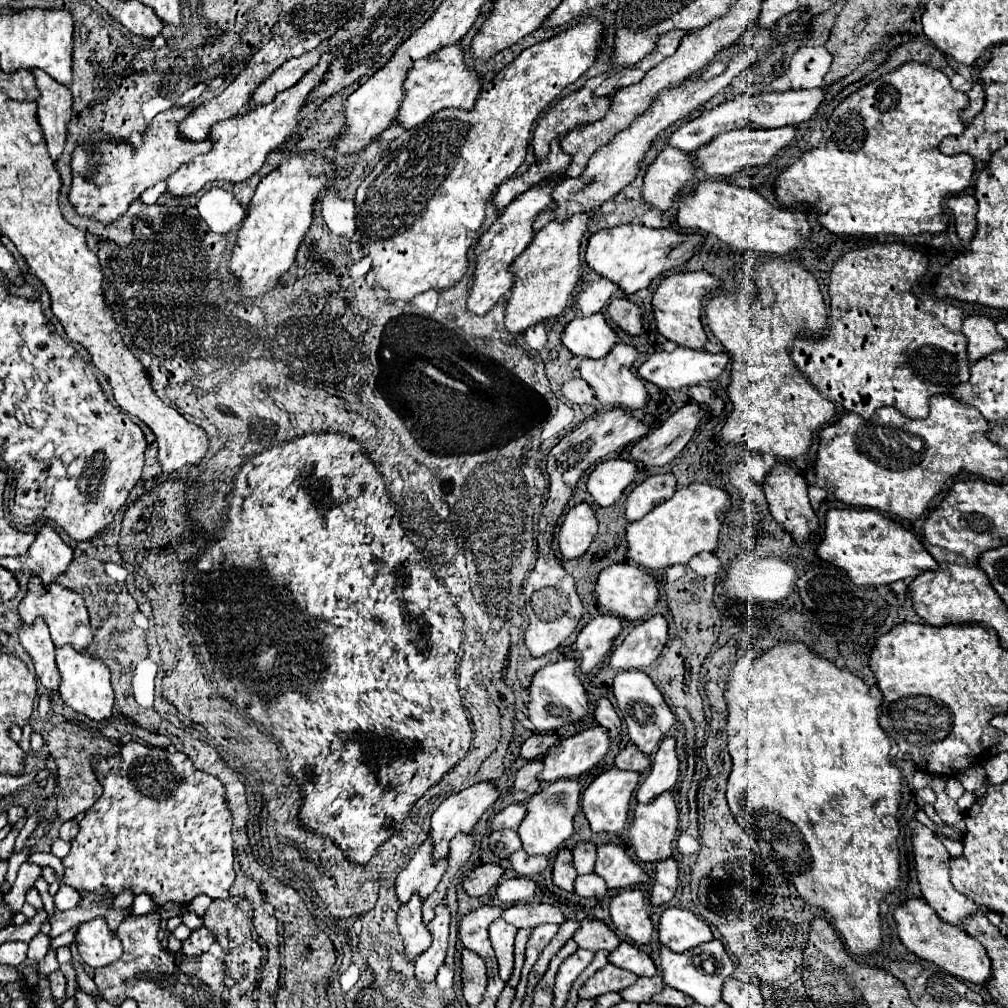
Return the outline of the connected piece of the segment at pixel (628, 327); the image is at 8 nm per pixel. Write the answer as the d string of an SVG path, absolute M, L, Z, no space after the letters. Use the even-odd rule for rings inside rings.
M613 298L607 306L607 314L625 334L637 336L641 332L641 310L631 300Z

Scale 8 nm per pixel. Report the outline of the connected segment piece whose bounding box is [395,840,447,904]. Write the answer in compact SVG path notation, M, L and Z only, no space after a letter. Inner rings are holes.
M425 840L419 852L409 860L405 870L399 872L395 880L395 892L401 904L407 904L413 894L421 900L429 898L439 884L443 872L447 868L447 858L433 862L431 860L431 840Z

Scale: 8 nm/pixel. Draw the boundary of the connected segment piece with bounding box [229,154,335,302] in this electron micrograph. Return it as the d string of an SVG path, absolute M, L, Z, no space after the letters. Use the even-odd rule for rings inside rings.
M291 154L289 160L259 182L229 258L229 272L237 280L239 302L269 292L295 262L297 248L313 220L313 202L333 182L333 172L333 164L317 154Z

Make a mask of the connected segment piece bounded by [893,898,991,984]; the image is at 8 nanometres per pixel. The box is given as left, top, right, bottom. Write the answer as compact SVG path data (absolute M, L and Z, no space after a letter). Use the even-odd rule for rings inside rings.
M907 898L901 906L895 908L893 918L897 922L899 940L915 956L943 968L945 972L959 980L967 980L973 984L985 984L989 980L991 960L987 958L983 944L971 938L961 926L951 926L945 920L941 920L923 898Z

